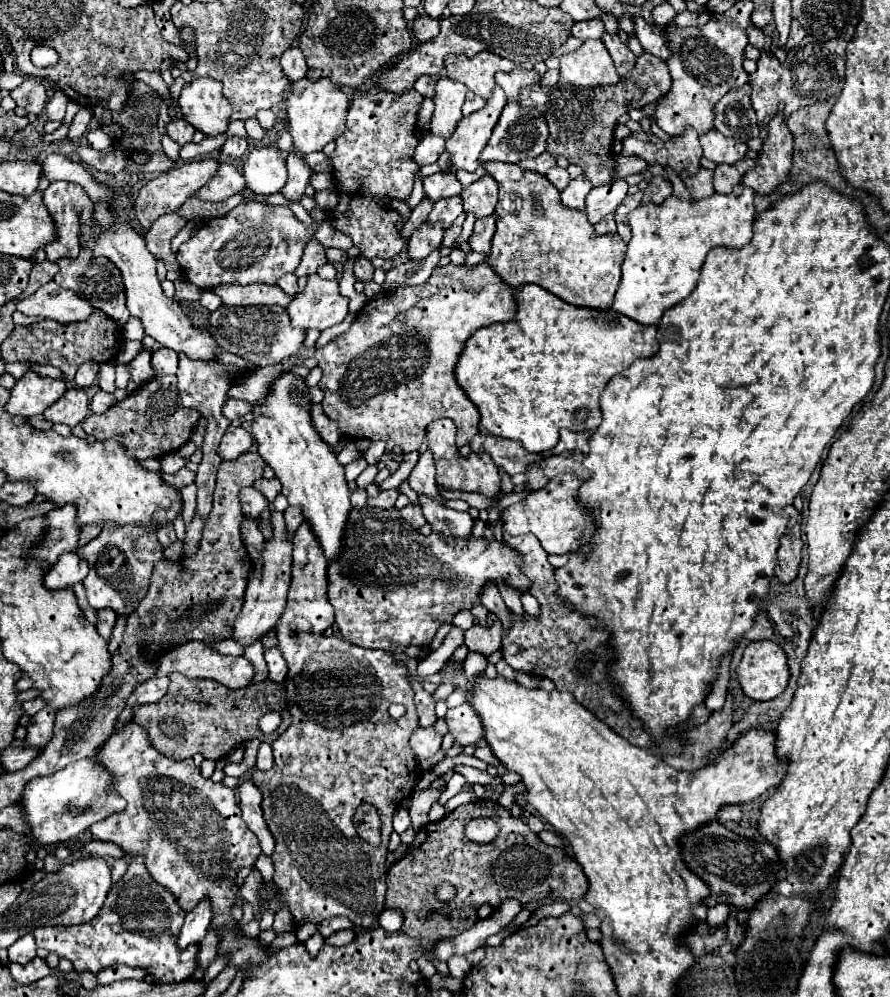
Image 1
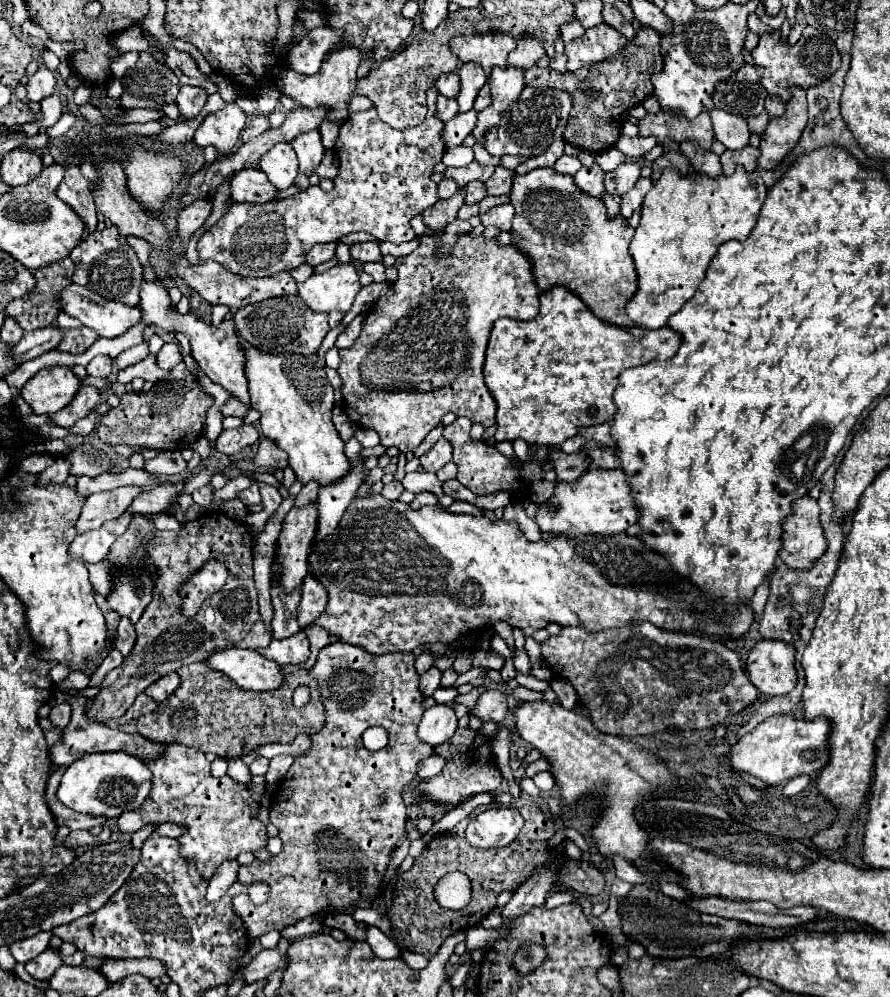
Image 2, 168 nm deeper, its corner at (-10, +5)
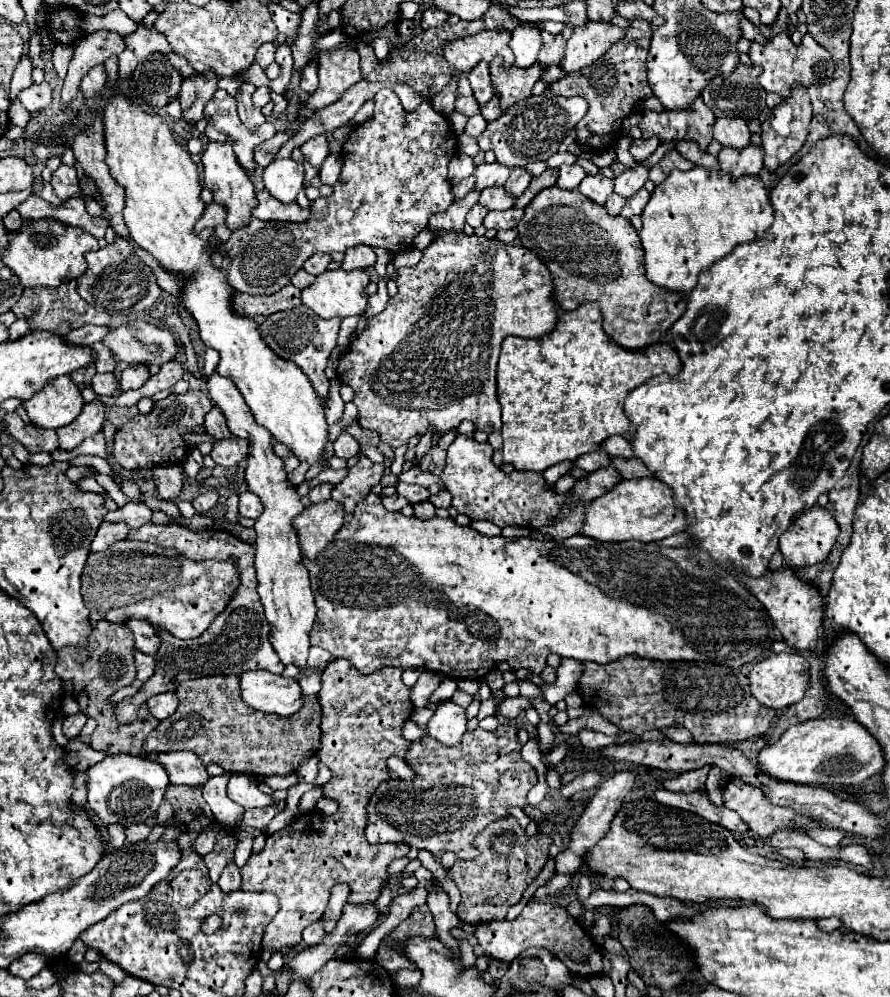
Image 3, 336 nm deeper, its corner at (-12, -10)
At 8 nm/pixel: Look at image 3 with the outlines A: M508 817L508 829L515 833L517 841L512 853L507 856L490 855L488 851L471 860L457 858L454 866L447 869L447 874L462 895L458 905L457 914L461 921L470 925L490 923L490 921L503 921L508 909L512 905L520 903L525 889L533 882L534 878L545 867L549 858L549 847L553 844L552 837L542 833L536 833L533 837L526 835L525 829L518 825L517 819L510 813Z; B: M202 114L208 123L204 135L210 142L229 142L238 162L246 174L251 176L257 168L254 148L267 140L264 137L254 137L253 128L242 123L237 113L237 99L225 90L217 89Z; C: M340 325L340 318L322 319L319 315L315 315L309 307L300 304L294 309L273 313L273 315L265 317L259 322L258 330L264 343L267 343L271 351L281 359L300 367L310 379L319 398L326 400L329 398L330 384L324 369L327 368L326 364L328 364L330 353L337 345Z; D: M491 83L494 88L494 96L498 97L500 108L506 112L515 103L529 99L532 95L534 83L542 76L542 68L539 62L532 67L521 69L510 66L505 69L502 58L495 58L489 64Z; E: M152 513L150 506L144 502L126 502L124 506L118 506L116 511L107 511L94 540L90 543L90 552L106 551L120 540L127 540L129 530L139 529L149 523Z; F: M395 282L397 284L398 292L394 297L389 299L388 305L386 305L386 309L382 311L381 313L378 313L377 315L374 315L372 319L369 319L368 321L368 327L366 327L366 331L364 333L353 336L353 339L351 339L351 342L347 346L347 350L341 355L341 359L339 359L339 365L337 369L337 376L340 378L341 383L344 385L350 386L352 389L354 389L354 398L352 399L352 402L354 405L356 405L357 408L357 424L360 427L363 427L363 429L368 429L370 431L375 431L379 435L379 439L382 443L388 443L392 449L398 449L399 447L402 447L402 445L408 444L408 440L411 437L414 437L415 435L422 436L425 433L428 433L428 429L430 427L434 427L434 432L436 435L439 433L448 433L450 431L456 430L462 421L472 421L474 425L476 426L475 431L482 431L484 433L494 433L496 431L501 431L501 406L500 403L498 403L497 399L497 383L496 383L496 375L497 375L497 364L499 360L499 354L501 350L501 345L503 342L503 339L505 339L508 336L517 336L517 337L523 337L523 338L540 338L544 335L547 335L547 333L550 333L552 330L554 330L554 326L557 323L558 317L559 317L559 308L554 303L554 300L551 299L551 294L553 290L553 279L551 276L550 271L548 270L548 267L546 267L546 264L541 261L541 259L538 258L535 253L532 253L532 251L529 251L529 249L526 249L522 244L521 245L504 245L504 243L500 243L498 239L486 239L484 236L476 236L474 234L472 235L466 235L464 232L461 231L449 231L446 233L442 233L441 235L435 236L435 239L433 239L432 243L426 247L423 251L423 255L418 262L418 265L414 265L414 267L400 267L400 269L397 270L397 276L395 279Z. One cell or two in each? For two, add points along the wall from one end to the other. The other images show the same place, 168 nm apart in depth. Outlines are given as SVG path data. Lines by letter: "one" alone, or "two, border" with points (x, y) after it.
A: one
B: one
C: one
D: one
E: two, border (103, 522), (123, 522), (129, 529)
F: one

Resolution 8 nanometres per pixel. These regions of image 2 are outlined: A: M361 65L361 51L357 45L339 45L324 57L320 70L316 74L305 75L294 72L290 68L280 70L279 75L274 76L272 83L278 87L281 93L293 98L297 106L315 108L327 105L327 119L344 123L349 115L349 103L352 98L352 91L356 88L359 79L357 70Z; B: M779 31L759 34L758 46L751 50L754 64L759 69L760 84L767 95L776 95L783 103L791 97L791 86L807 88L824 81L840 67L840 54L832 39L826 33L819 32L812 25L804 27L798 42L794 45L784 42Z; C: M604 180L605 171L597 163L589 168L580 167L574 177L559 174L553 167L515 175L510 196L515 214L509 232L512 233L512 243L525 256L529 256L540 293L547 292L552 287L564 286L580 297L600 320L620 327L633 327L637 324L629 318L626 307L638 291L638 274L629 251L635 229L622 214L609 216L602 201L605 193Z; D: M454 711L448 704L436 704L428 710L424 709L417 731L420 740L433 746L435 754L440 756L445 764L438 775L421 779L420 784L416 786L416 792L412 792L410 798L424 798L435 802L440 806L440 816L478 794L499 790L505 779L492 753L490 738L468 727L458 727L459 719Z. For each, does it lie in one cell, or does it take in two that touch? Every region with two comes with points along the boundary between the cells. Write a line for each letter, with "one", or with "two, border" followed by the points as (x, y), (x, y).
A: one
B: one
C: two, border (574, 177), (574, 183), (582, 191), (601, 199)
D: two, border (458, 727), (447, 740), (434, 747)

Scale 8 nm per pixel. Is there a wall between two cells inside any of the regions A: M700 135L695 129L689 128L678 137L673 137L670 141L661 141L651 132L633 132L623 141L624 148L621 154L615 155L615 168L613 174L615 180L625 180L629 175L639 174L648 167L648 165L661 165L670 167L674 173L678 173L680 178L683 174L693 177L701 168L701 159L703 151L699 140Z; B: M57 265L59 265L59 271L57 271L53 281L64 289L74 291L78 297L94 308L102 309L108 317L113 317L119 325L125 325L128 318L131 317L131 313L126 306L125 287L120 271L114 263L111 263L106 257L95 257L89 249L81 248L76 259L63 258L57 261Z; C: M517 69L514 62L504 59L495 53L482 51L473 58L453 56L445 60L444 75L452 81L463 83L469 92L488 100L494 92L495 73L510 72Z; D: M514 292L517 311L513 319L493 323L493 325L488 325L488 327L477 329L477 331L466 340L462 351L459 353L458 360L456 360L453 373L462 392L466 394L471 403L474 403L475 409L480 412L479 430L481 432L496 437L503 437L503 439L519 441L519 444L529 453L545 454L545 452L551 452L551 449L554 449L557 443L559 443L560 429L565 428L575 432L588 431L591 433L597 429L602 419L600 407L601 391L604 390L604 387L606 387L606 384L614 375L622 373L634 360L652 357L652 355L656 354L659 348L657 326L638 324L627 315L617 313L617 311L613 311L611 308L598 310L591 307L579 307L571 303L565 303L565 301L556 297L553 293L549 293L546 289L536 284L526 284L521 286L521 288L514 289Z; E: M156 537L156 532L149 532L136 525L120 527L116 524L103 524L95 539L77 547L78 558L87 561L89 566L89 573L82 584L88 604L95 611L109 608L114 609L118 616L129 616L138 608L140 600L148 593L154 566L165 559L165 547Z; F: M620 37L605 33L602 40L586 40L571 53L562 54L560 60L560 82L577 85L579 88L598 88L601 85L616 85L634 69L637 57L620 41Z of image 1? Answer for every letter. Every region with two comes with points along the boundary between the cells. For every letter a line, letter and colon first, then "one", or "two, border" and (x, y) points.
A: two, border (621, 154), (639, 156), (648, 164)
B: one
C: one
D: one
E: one
F: two, border (601, 40), (611, 56), (617, 75), (621, 79)

